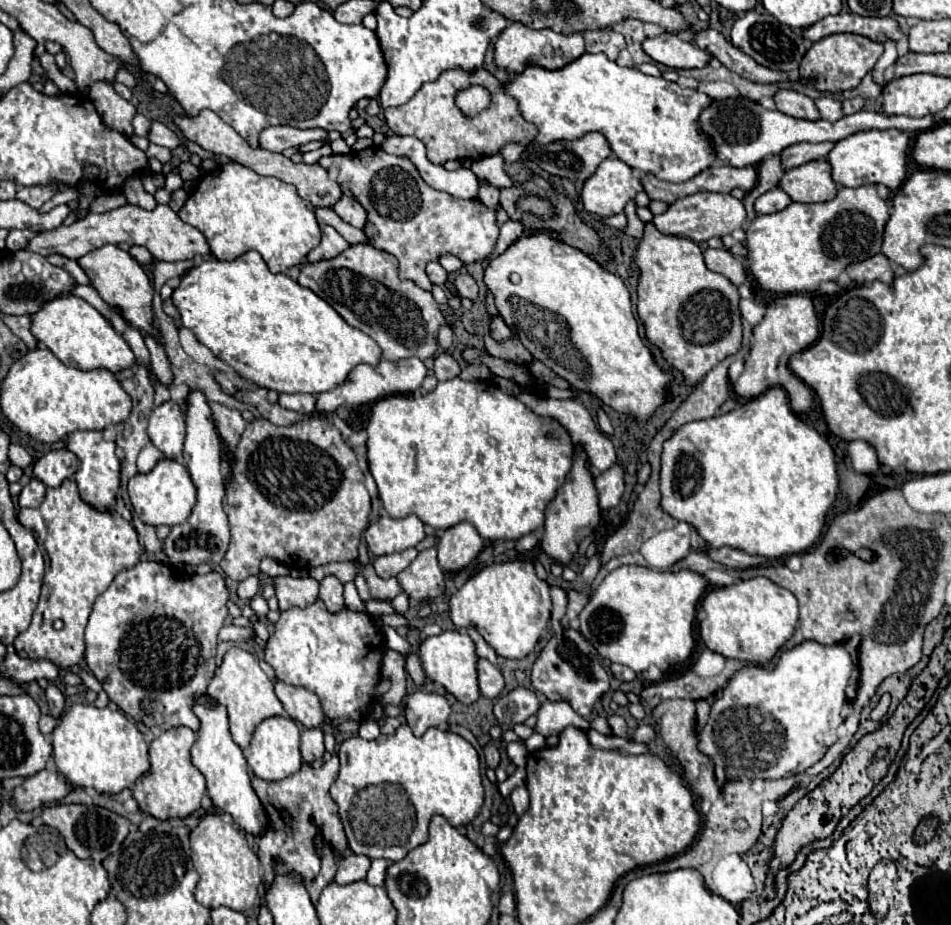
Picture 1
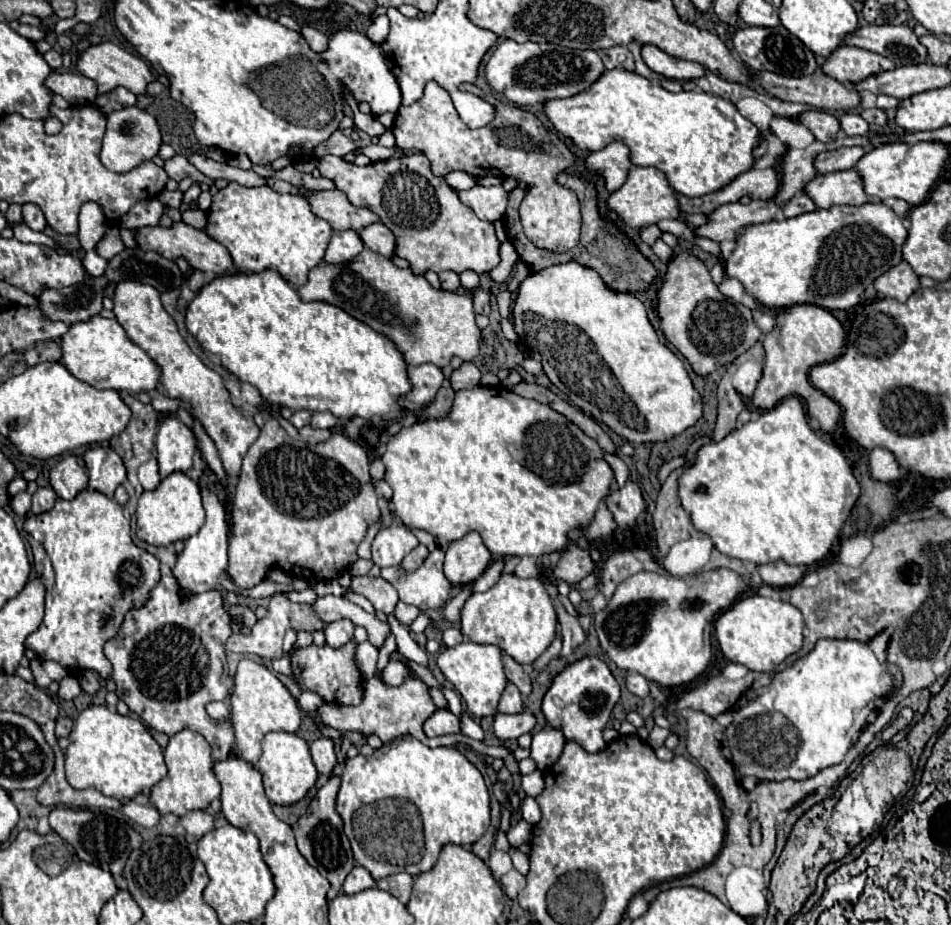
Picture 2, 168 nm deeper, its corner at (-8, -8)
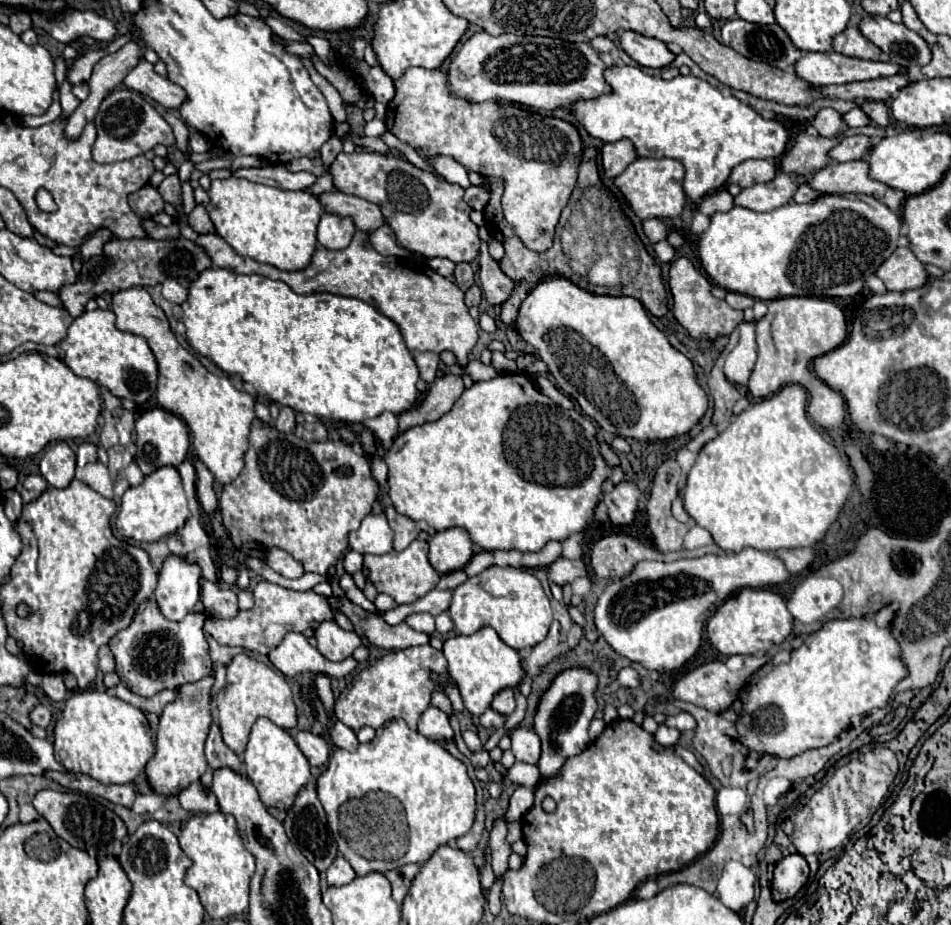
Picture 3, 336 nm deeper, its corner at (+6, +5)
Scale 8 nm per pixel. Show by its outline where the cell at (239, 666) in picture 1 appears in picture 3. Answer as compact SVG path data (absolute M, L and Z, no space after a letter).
M238 654L232 658L228 664L228 674L226 674L226 684L224 688L216 694L216 704L218 704L218 726L224 738L224 744L234 752L242 754L248 744L248 734L256 718L266 716L272 720L276 726L290 730L296 726L296 704L292 698L292 690L286 682L284 676L274 672L270 666L264 662L250 658L246 654Z

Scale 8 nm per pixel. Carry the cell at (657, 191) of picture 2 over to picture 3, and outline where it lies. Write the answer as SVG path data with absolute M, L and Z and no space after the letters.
M638 158L632 162L614 184L622 190L638 218L676 218L686 206L686 192L682 186L684 166L674 158Z

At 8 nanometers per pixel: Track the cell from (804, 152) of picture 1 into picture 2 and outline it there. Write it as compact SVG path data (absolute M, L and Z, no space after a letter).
M840 147L840 149L834 149L834 151L824 151L824 153L818 153L814 157L814 169L818 173L852 169L862 155L864 155L862 147Z

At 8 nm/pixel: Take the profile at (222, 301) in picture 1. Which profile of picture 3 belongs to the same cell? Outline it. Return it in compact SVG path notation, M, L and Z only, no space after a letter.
M208 268L204 270L188 288L188 300L182 304L182 322L186 326L186 338L190 342L190 346L210 358L220 370L228 372L228 374L238 374L244 382L252 384L256 388L256 392L260 396L268 396L272 402L278 402L282 406L290 406L294 412L302 412L302 414L314 414L322 420L332 420L332 422L346 422L346 424L358 424L366 418L376 418L382 412L406 412L412 406L416 406L420 390L416 388L420 374L418 374L418 366L414 362L412 352L406 348L400 328L386 316L382 316L374 306L358 300L358 298L346 298L346 296L336 296L336 294L296 294L292 292L292 288L280 280L270 280L266 276L244 276L244 274L236 274L232 270L224 270L224 268Z

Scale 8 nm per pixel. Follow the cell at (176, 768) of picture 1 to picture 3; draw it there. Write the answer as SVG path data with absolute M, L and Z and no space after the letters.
M212 676L202 678L196 684L184 684L178 690L178 698L166 704L160 716L160 728L156 732L156 754L146 766L146 776L154 792L158 794L178 794L192 782L198 782L204 770L208 768L204 756L204 742L213 722L210 688L214 684Z

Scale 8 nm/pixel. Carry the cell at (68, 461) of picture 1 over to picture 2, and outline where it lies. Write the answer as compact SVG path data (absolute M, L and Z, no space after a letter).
M68 455L50 471L50 485L62 499L74 499L88 485L88 473L82 457Z

